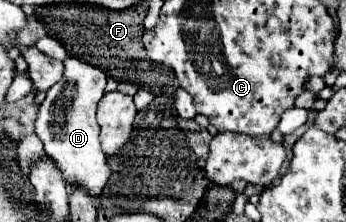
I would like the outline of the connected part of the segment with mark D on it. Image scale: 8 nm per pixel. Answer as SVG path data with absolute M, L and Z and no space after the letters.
M65 58L65 76L47 92L35 120L35 132L45 144L45 154L55 162L57 170L63 174L67 186L77 186L89 196L99 198L111 176L107 166L107 156L101 150L99 124L95 120L95 110L105 94L107 76L103 70L81 62L79 58Z

